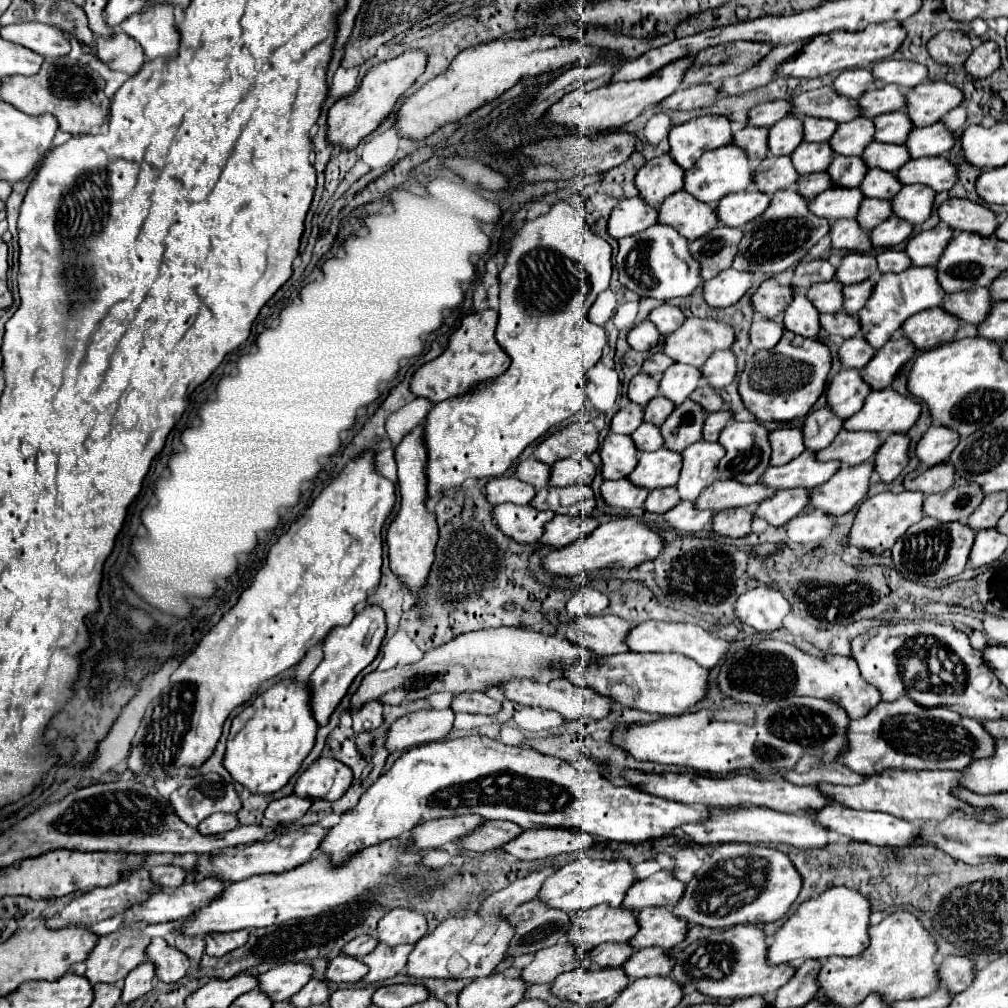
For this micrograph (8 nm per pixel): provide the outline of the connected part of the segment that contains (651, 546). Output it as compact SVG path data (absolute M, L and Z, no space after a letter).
M617 517L609 523L599 525L595 531L583 535L579 541L555 549L541 559L541 567L553 577L573 577L581 571L599 571L599 569L633 569L645 561L653 561L661 553L663 541L649 525L637 521L635 517Z

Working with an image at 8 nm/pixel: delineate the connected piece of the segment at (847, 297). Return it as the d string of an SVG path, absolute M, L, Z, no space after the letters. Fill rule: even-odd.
M863 281L863 283L857 283L857 285L843 287L843 311L847 315L857 315L859 309L869 299L871 289L873 289L871 281Z

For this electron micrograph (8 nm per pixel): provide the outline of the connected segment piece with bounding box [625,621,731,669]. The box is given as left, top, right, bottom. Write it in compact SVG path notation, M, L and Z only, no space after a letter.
M647 621L647 623L641 623L637 627L631 627L625 643L633 651L639 651L639 653L679 653L679 655L695 659L705 669L713 669L731 647L731 643L727 639L717 639L699 625L663 623L663 621Z

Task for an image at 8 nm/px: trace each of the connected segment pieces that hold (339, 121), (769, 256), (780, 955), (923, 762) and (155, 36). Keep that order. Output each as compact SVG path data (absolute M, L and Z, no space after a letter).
M407 49L395 59L383 61L377 67L373 67L361 81L359 89L343 99L339 99L331 109L329 109L329 131L327 131L327 141L339 149L353 149L363 137L373 133L377 125L393 111L395 101L405 93L415 79L425 71L427 65L427 53L423 49Z
M793 187L773 193L769 207L743 227L743 239L737 245L737 257L733 269L747 271L753 275L773 275L789 267L795 267L807 249L811 249L823 235L829 233L829 221L813 217L807 209L807 199L801 197Z
M833 887L821 893L815 899L809 899L797 907L797 911L781 925L781 929L775 933L773 943L767 947L767 961L769 965L781 965L781 963L791 963L793 959L827 959L833 955L839 957L855 957L859 955L865 945L869 943L869 901L867 897L861 897L861 893L845 887Z
M909 697L897 701L881 701L867 717L849 725L849 749L841 755L841 763L857 773L875 775L885 769L965 769L977 759L995 753L995 739L983 725L971 717L961 717L947 707L921 707Z
M171 5L147 7L127 17L119 27L141 43L149 59L167 57L177 51L179 37L177 37Z

